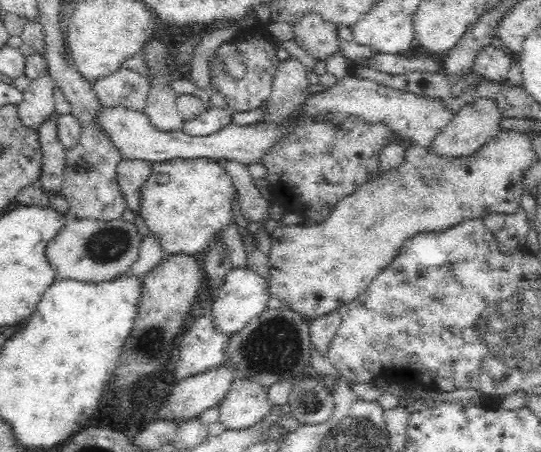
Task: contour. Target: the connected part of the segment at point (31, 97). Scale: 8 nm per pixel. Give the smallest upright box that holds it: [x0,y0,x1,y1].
[17,72,54,130]

